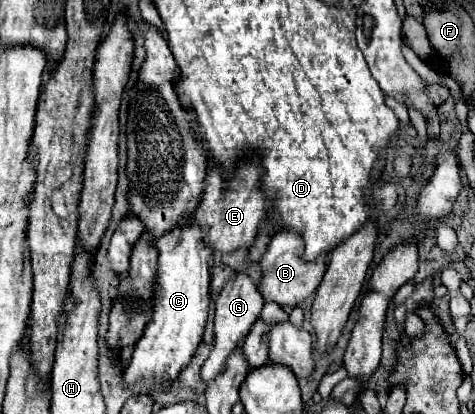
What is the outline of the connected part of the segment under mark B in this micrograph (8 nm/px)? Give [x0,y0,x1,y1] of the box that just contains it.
[259,231,327,307]

